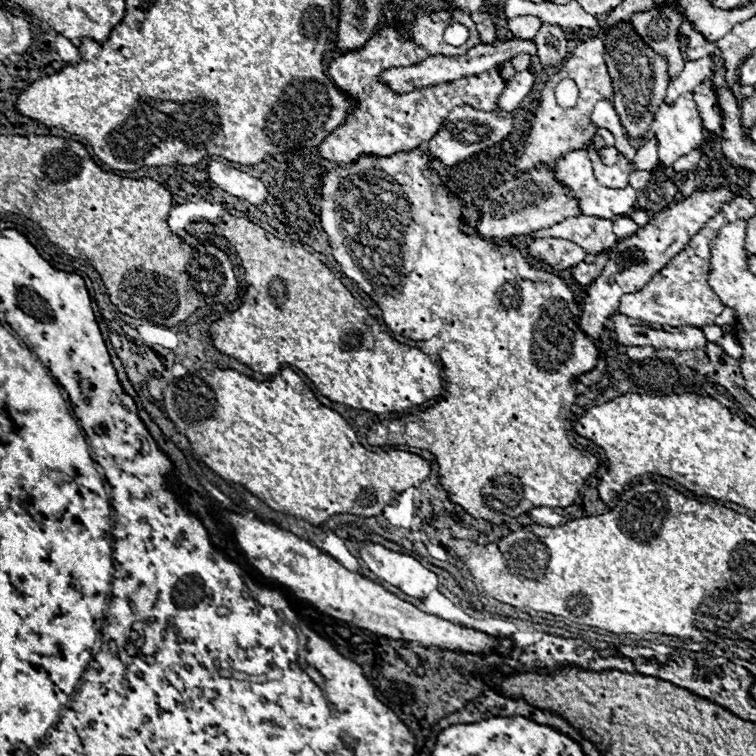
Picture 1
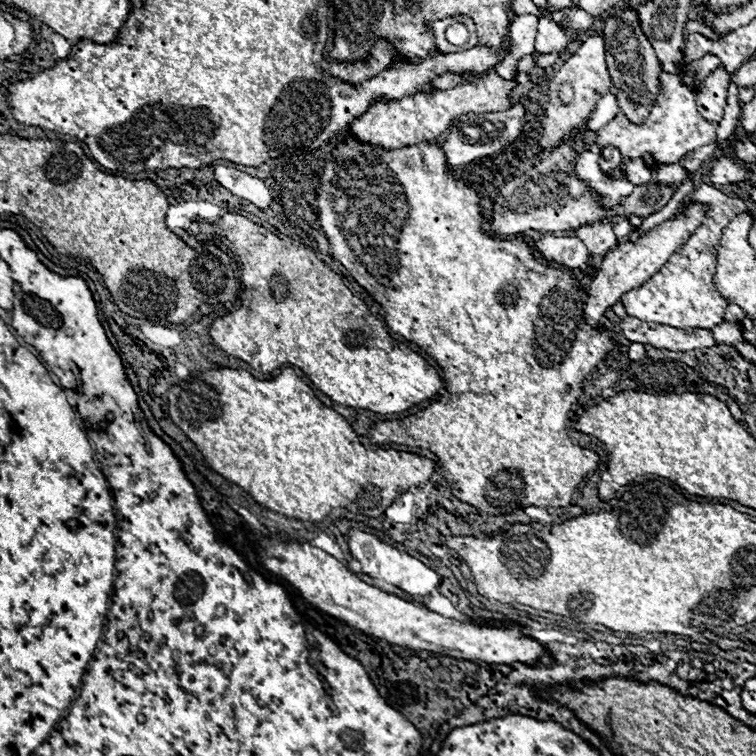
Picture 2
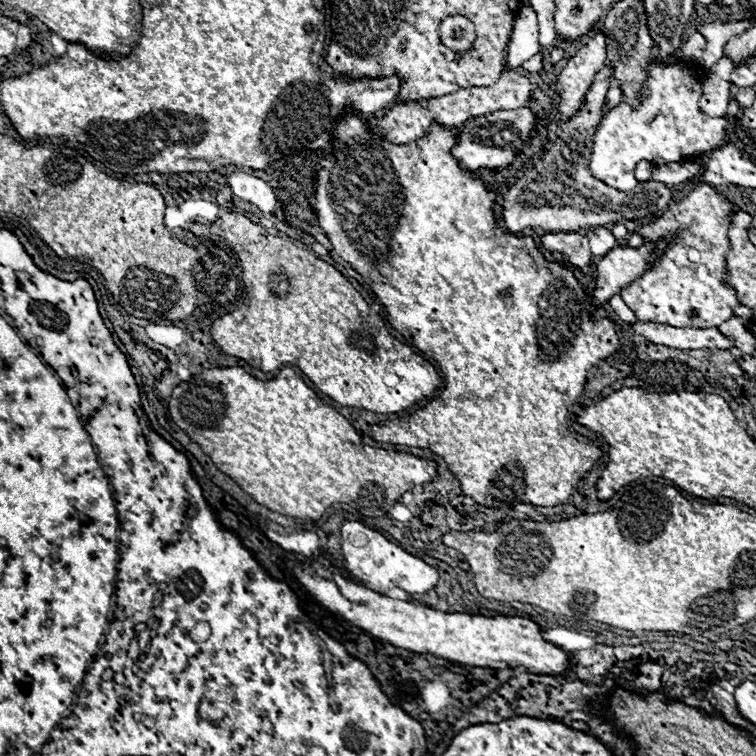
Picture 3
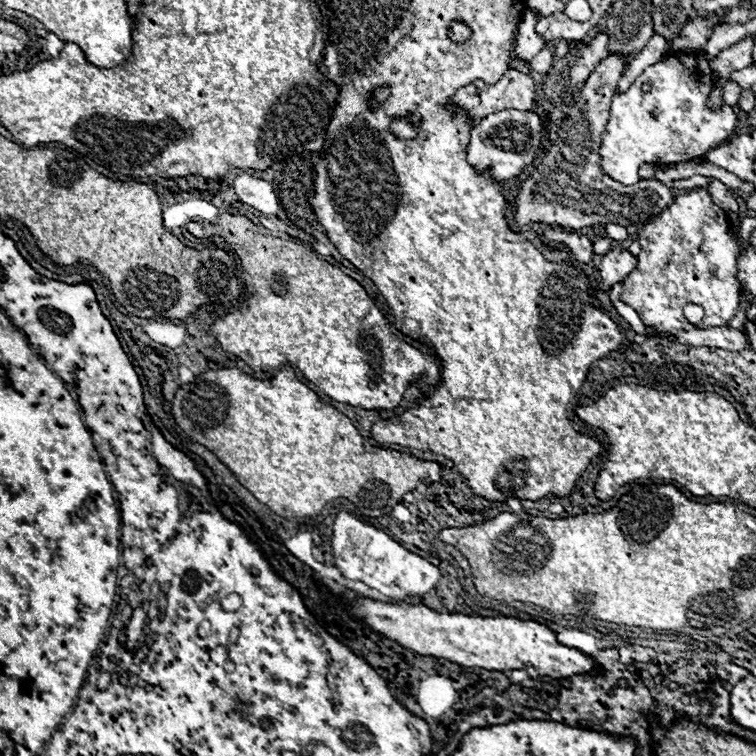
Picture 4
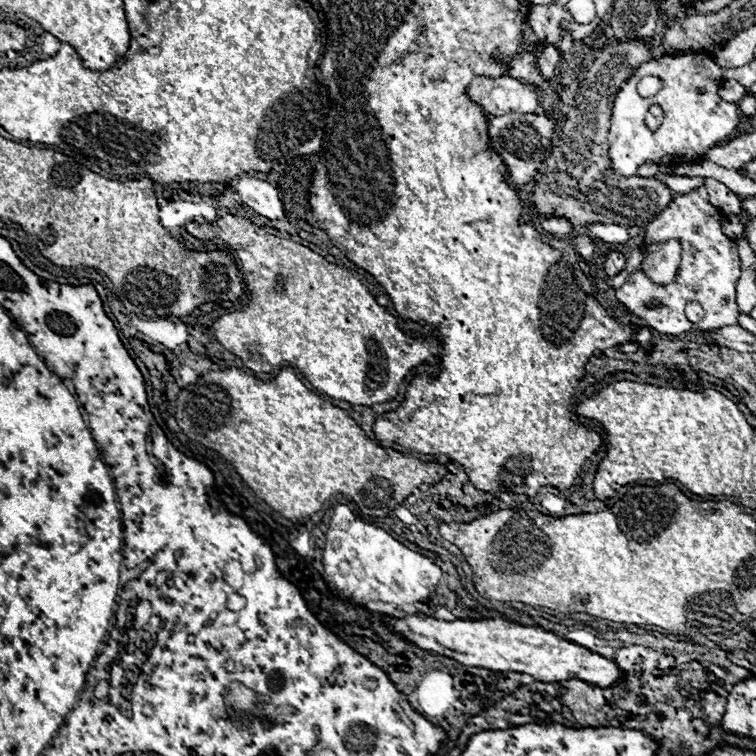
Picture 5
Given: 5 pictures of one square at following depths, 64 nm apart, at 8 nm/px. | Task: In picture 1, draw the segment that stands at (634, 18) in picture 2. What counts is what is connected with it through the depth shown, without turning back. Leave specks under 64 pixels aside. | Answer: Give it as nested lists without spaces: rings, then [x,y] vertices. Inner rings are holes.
[[[618,22],[604,36],[606,46],[606,66],[614,84],[614,108],[620,116],[624,130],[630,136],[642,136],[654,118],[656,108],[666,96],[668,86],[668,64],[658,56],[632,28],[630,22]]]

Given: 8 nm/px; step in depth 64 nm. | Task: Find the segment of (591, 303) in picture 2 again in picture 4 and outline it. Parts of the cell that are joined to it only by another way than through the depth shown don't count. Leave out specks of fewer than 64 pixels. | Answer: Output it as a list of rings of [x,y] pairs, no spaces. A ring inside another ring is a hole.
[[[620,246],[612,248],[598,266],[600,278],[602,278],[602,288],[610,290],[614,282],[622,282],[636,268],[636,264],[638,264],[638,260],[628,250],[624,250]]]

